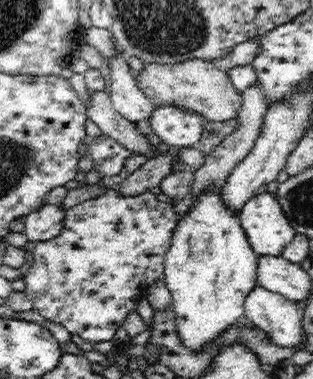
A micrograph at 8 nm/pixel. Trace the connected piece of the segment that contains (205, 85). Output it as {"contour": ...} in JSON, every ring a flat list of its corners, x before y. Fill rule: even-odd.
{"contour":[[189,58,185,62,147,62,141,72,133,72,137,88,147,101,157,106,178,106,189,113,199,114,206,121,237,119,243,100,229,75,213,65,211,60]]}

